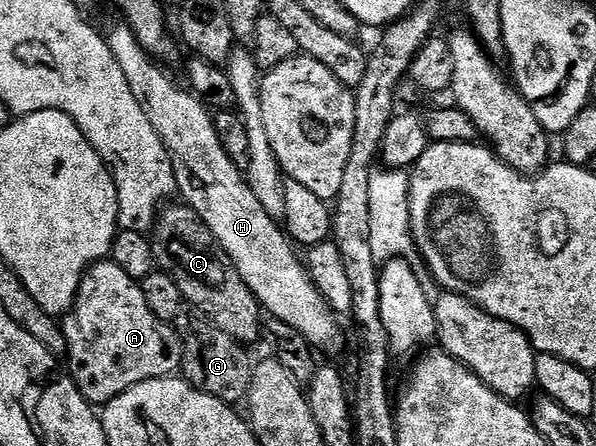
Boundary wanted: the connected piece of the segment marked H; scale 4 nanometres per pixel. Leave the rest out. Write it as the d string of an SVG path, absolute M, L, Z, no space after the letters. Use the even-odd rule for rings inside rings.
M120 25L113 28L111 35L106 36L106 41L111 46L113 57L117 57L117 65L121 65L121 73L125 73L125 81L129 81L129 89L133 97L137 97L137 105L145 109L145 117L149 117L149 125L157 129L157 137L161 137L169 153L178 194L180 196L183 194L182 202L192 207L209 225L213 237L223 246L225 253L245 281L245 285L255 294L260 308L270 318L279 319L291 325L293 329L297 329L297 332L303 334L315 349L337 346L340 320L323 299L321 292L313 285L304 260L302 258L299 260L295 256L296 248L284 228L261 207L261 202L254 197L253 190L247 184L241 167L233 162L229 154L225 153L225 149L221 147L212 112L205 106L203 99L196 97L190 90L182 91L159 68L162 66L148 55L130 27Z

